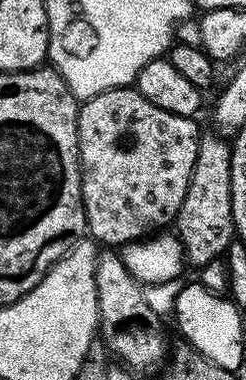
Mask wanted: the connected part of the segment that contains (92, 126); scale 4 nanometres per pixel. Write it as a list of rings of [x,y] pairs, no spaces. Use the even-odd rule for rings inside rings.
[[[122,88],[120,90],[108,90],[99,96],[88,99],[80,107],[77,115],[77,135],[79,136],[79,148],[81,149],[81,195],[85,205],[85,225],[87,234],[94,243],[105,248],[124,248],[130,242],[138,241],[162,228],[176,219],[179,208],[183,204],[183,196],[187,196],[187,184],[191,184],[191,172],[195,168],[195,156],[199,141],[198,123],[191,118],[175,116],[171,112],[163,112],[163,108],[155,108],[151,100],[147,100],[135,88]]]

